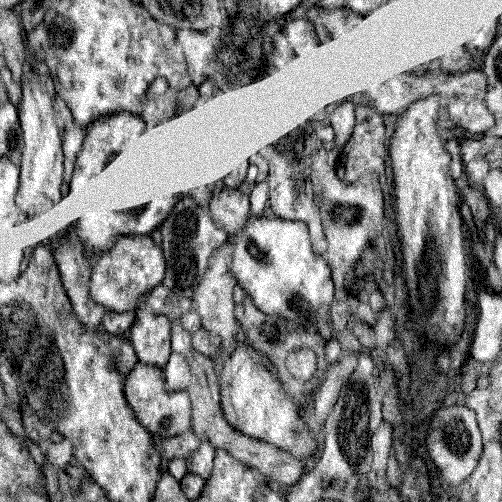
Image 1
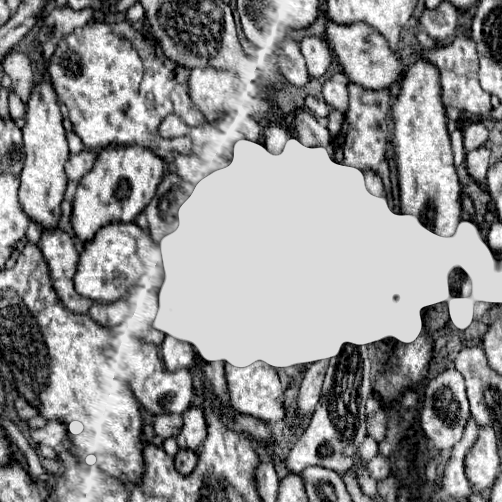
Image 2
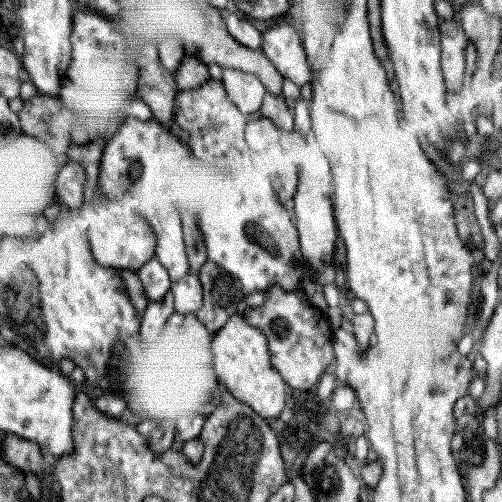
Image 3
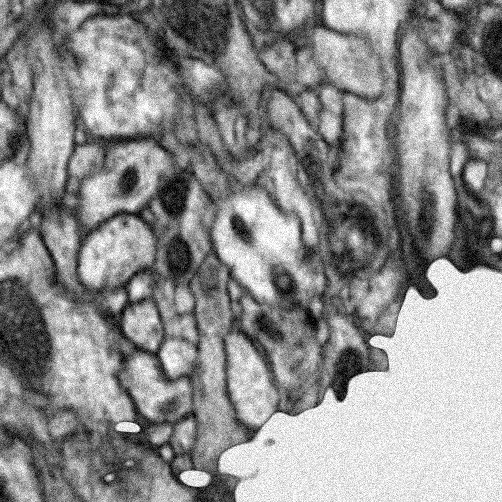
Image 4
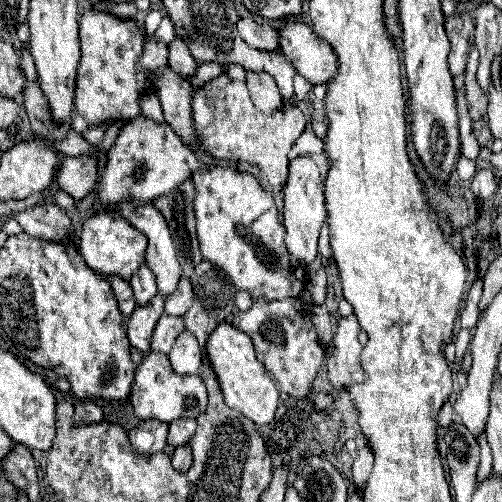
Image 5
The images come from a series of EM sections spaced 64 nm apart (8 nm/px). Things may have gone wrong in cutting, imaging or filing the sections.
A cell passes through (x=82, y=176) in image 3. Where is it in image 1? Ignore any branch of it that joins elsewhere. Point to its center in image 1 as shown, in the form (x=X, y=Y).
(x=71, y=139)

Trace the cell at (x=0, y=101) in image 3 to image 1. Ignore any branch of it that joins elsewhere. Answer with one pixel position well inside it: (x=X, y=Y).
(x=3, y=134)

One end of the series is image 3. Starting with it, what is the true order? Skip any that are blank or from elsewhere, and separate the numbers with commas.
3, 5, 4, 2, 1

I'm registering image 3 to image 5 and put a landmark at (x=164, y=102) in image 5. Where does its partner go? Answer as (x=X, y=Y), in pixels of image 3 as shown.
(x=155, y=106)

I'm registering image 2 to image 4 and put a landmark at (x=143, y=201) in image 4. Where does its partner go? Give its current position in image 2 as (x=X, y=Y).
(x=140, y=209)

